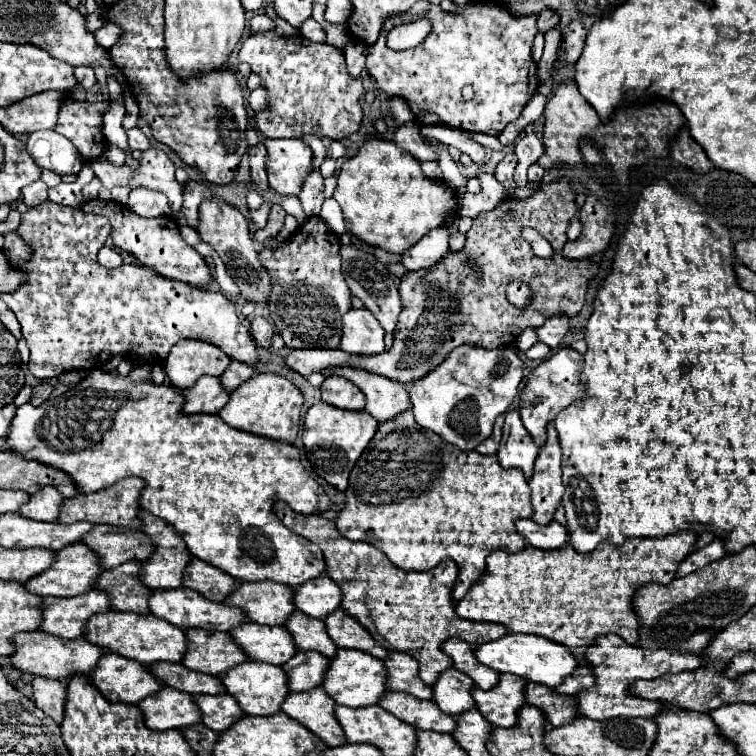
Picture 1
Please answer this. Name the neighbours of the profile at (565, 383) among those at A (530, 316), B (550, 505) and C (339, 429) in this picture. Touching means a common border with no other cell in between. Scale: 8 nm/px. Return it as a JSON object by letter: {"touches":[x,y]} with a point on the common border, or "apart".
{"A":"apart","B":{"touches":[546,433]},"C":"apart"}

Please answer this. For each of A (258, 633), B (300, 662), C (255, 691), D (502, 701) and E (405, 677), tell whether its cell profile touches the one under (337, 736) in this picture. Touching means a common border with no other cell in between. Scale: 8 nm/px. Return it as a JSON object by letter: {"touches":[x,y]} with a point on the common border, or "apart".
{"A":"apart","B":{"touches":[306,690]},"C":{"touches":[284,701]},"D":"apart","E":"apart"}

